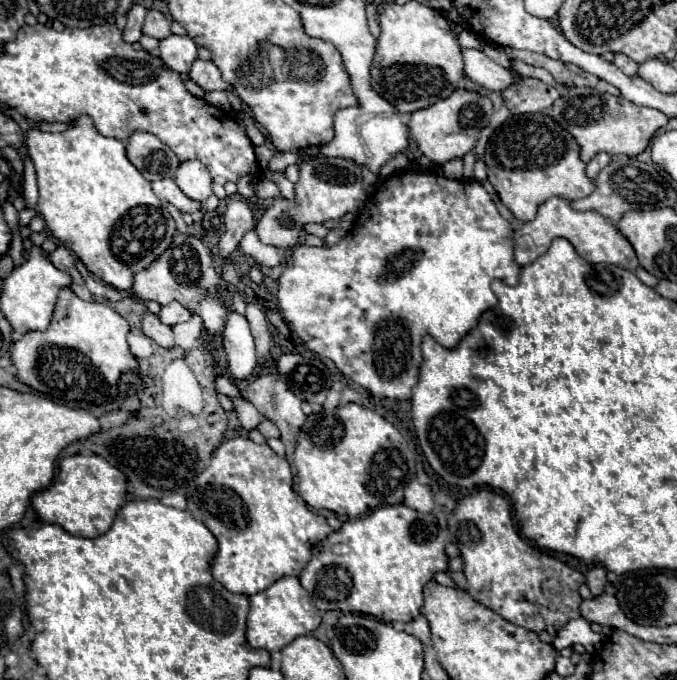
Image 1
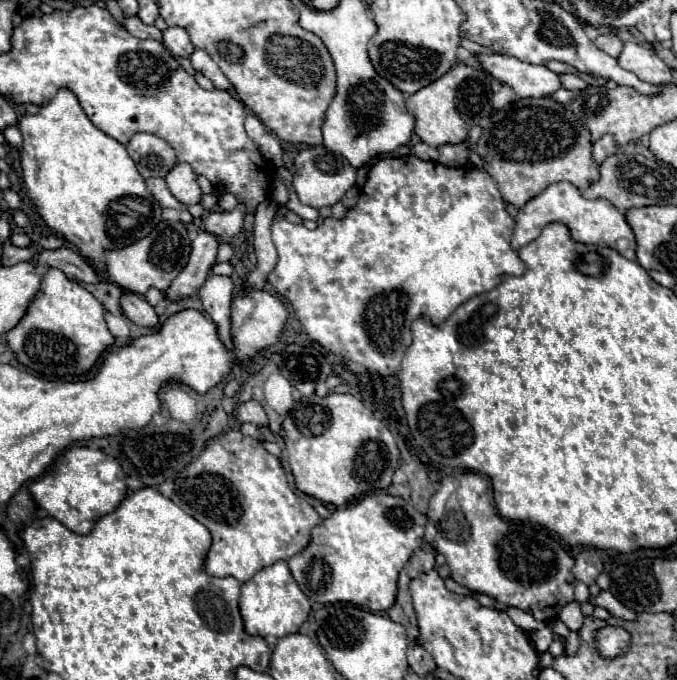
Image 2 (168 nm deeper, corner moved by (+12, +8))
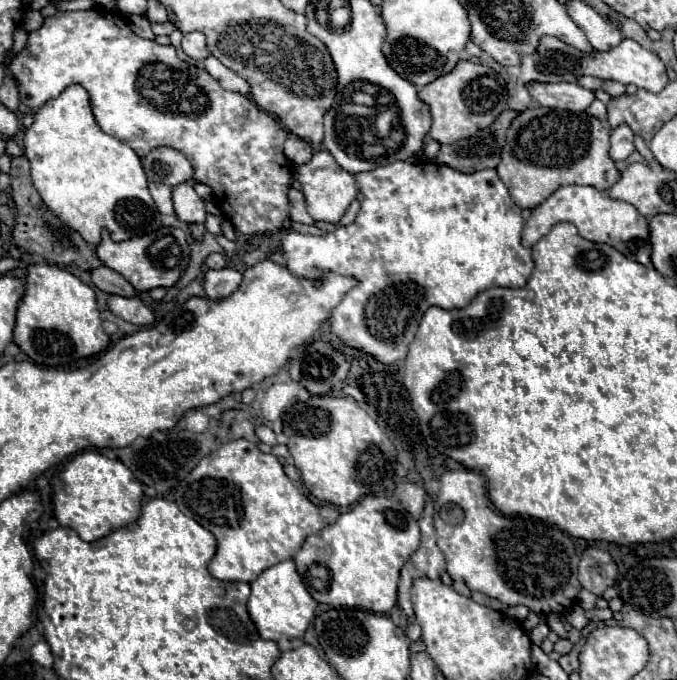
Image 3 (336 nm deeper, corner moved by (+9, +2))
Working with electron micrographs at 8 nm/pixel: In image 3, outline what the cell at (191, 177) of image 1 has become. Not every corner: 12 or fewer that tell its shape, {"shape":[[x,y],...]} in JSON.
{"shape":[[191,182],[173,188],[173,206],[181,222],[205,222],[205,202]]}

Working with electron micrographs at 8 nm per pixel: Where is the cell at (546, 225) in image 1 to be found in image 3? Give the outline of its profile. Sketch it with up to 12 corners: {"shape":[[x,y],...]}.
{"shape":[[561,186],[533,208],[531,248],[553,224],[647,268],[649,222],[593,186]]}

